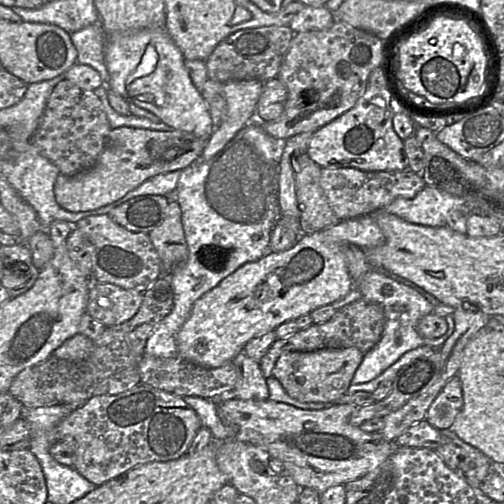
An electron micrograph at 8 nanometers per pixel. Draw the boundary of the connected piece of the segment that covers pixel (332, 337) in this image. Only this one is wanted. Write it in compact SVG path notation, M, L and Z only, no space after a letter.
M364 299L356 300L336 311L333 317L321 324L312 324L308 328L298 330L294 334L276 339L259 362L265 379L273 376L273 368L277 359L288 351L313 351L318 349L357 348L367 353L381 339L385 325L385 316L382 307L367 302Z

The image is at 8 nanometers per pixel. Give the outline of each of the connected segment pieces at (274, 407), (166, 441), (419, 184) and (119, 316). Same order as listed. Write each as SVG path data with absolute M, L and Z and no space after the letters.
M228 398L224 400L220 400L217 402L217 413L221 420L221 422L225 426L229 426L231 428L237 428L237 432L235 434L234 439L241 441L241 442L248 442L255 446L260 447L262 450L267 452L269 454L269 459L267 462L267 467L269 466L269 462L271 458L279 459L286 470L289 471L291 476L293 477L295 483L300 488L312 488L322 494L324 491L326 491L328 488L336 486L336 485L344 485L349 481L358 479L360 477L363 477L364 475L374 471L376 468L378 468L387 458L389 458L397 449L398 446L396 445L395 441L386 441L380 432L371 432L367 433L361 430L360 427L353 426L349 423L350 416L358 410L359 407L352 405L352 404L334 404L331 405L328 408L322 409L322 410L304 410L299 409L297 407L294 407L292 405L282 403L282 402L276 402L272 401L270 399L267 400L242 400L237 398Z
M139 384L122 393L94 396L73 409L58 426L58 441L74 445L76 460L73 467L89 482L99 486L138 465L171 461L184 456L201 427L197 413L183 397Z
M322 168L320 184L330 207L341 221L371 214L397 198L414 198L426 186L422 175L409 169L368 172L357 168Z
M94 282L89 288L87 312L105 326L121 324L139 310L143 293L111 283Z

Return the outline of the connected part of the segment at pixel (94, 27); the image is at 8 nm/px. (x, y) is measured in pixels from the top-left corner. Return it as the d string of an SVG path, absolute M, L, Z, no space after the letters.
M94 23L70 34L70 39L77 51L78 64L94 68L106 85L109 74L104 58L105 32L99 23Z

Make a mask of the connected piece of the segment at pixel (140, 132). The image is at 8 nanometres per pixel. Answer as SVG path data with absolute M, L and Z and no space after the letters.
M125 126L111 129L108 144L94 166L75 175L58 175L54 184L56 201L72 212L96 210L119 200L155 175L182 171L200 158L206 143L207 140L174 129L154 131Z

